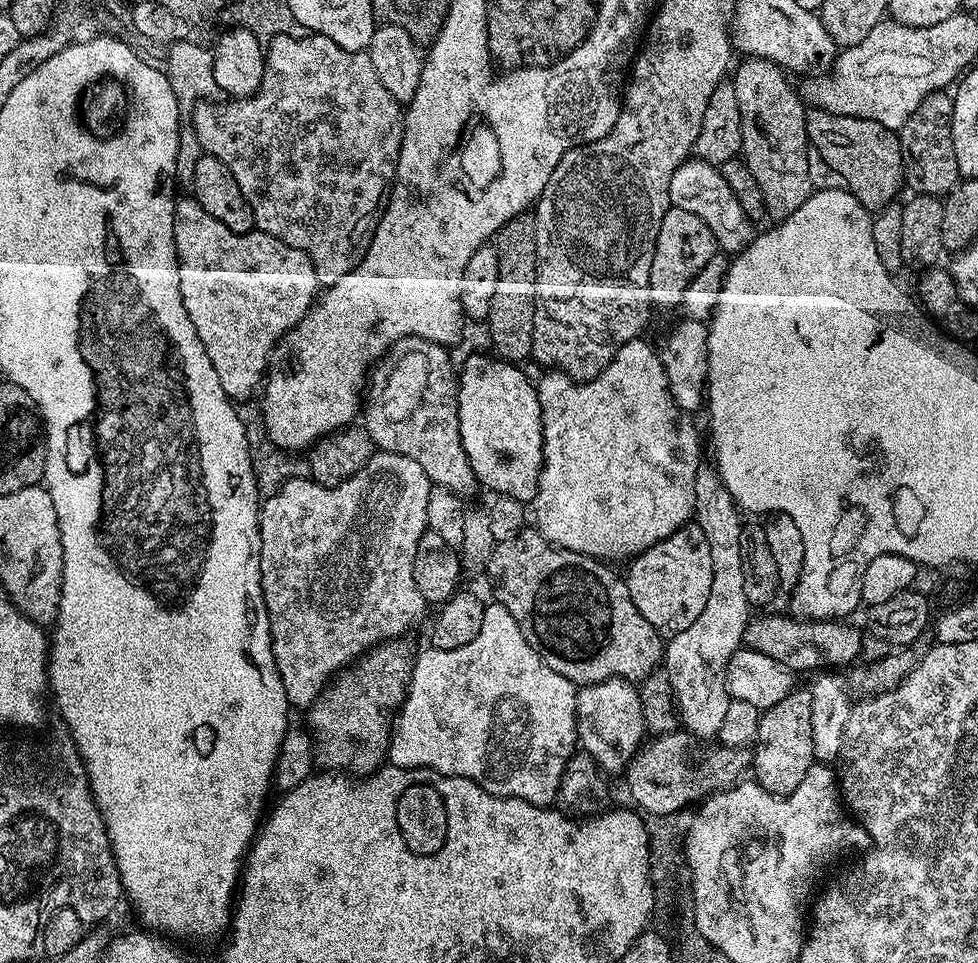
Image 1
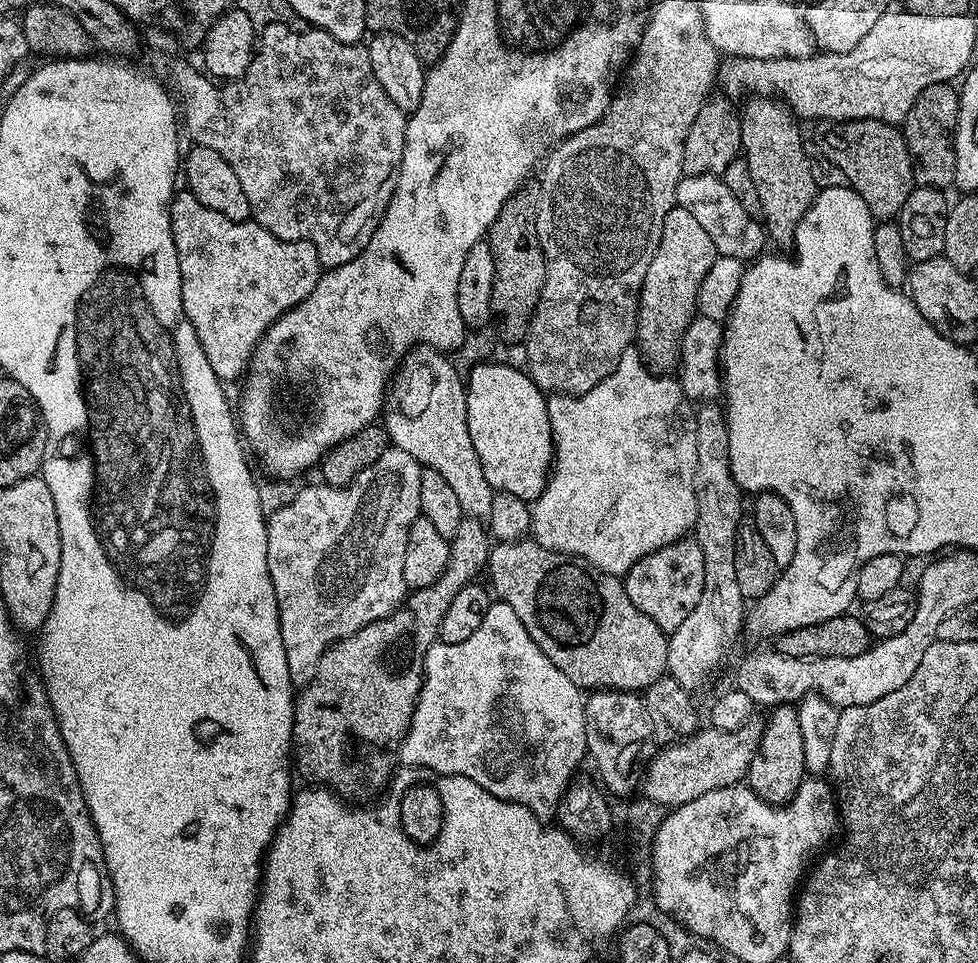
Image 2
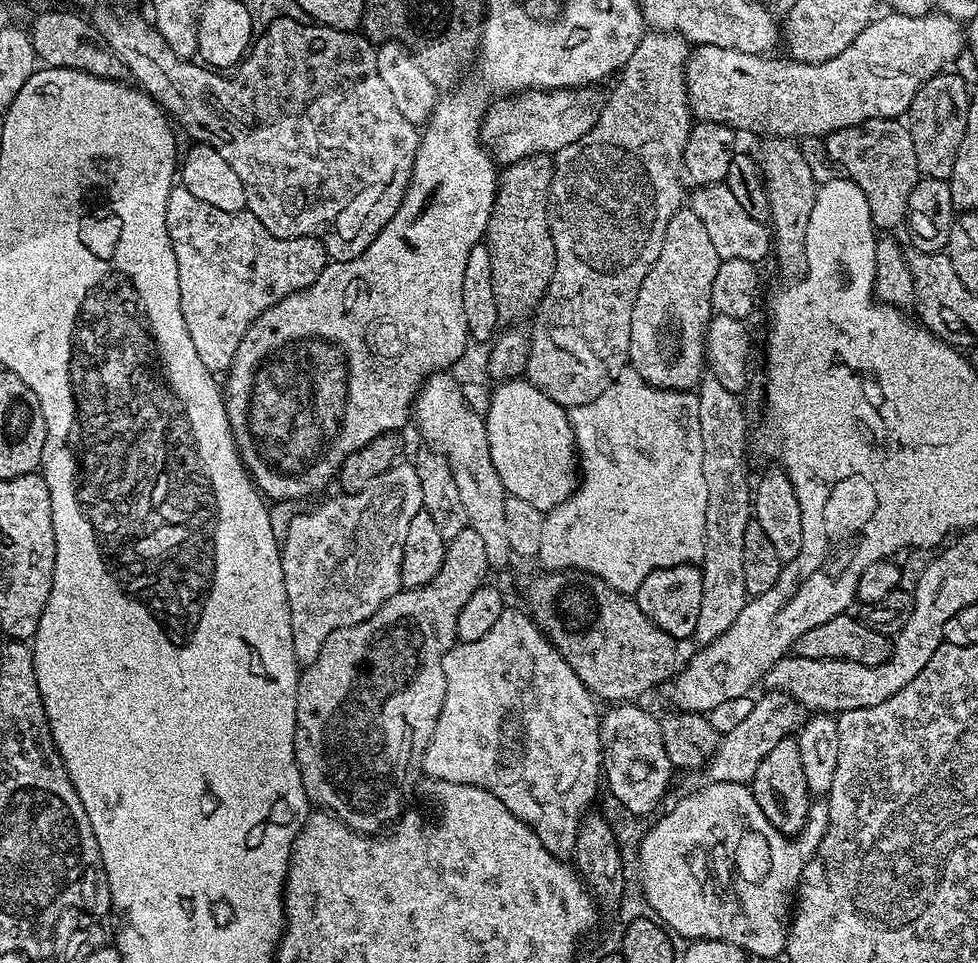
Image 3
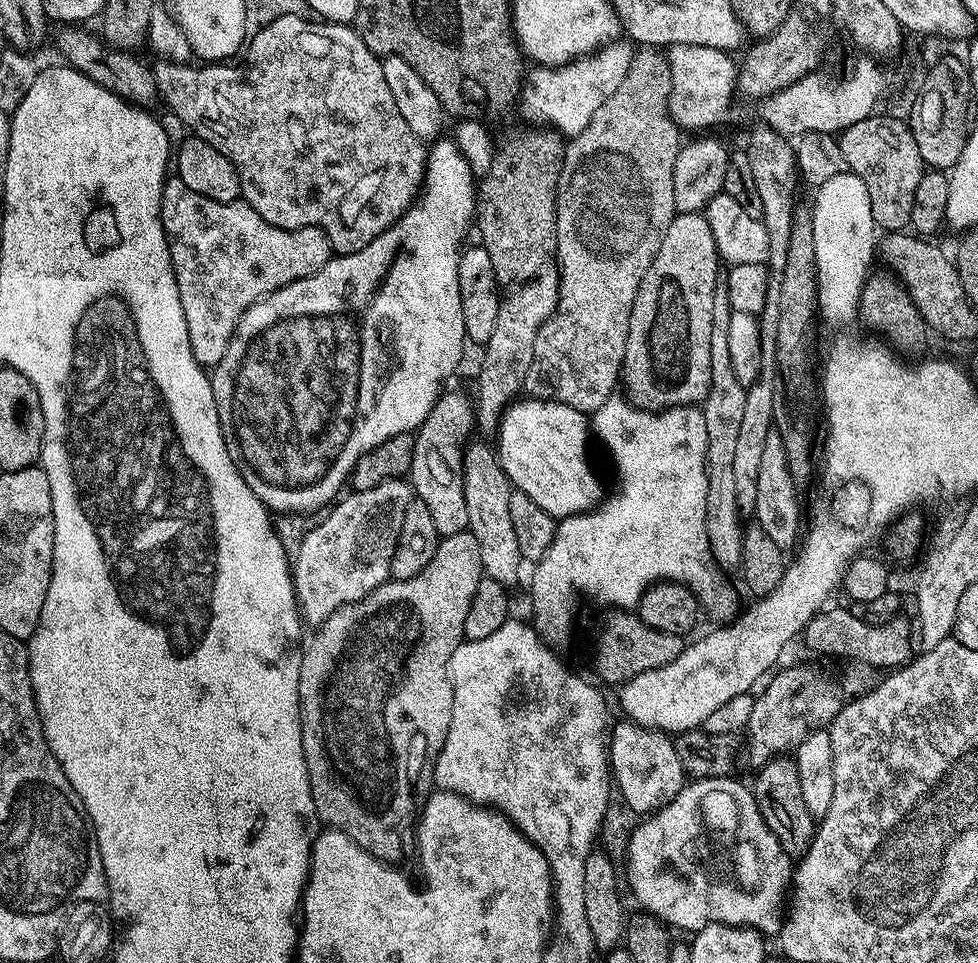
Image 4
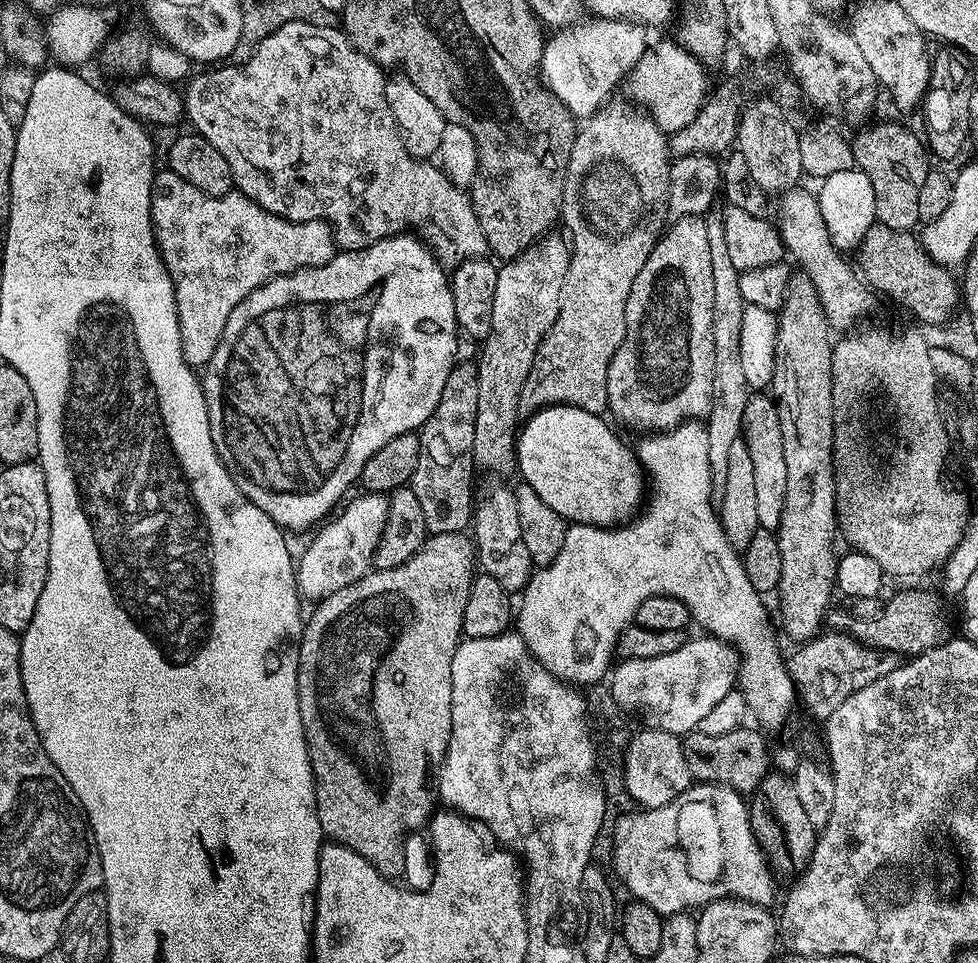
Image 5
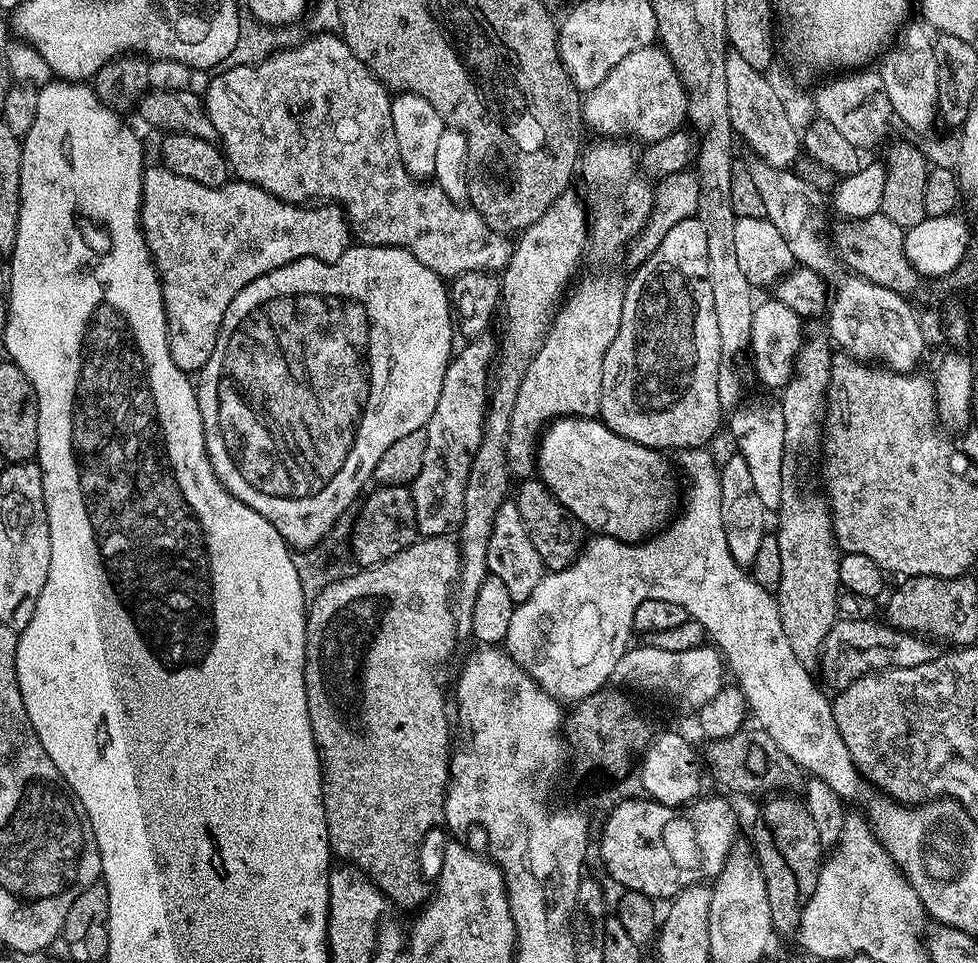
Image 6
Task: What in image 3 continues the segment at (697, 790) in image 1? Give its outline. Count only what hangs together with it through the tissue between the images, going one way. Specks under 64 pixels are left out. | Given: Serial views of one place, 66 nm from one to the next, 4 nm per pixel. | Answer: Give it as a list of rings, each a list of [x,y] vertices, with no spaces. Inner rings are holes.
[[[768,690],[763,694],[765,696],[761,700],[757,699],[753,703],[750,715],[743,722],[719,737],[720,745],[717,746],[716,753],[707,757],[706,773],[708,772],[707,779],[711,783],[734,782],[751,785],[754,770],[758,770],[758,762],[762,762],[762,758],[766,758],[766,754],[770,754],[770,750],[774,750],[778,742],[791,737],[804,723],[805,709],[795,700],[785,696],[783,692]]]

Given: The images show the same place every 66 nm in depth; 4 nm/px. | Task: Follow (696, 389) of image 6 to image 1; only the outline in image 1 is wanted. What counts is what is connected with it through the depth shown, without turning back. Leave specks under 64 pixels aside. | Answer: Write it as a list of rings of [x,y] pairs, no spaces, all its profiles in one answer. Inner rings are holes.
[[[668,207],[662,218],[662,226],[658,230],[658,242],[654,250],[654,262],[650,266],[650,282],[648,290],[653,305],[661,304],[668,308],[679,305],[683,291],[692,279],[718,252],[714,234],[710,234],[710,226],[698,218],[698,214],[690,214],[690,210]]]

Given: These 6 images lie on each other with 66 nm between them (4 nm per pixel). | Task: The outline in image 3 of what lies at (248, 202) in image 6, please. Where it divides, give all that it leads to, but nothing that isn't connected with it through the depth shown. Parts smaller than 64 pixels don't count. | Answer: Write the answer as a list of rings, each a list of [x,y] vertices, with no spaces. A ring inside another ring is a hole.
[[[183,186],[172,187],[170,198],[166,198],[166,230],[170,234],[170,242],[174,246],[174,258],[178,258],[178,290],[182,302],[182,318],[186,318],[186,330],[190,330],[190,339],[194,342],[194,350],[198,353],[199,360],[205,364],[206,370],[210,370],[214,374],[227,373],[228,367],[234,362],[238,342],[242,342],[246,330],[250,330],[250,326],[266,309],[282,302],[282,298],[310,286],[318,278],[318,274],[322,274],[324,265],[329,263],[328,251],[322,246],[322,242],[309,236],[278,238],[274,234],[270,234],[266,230],[266,226],[262,226],[262,222],[258,222],[258,218],[254,218],[251,212],[218,210],[218,206],[210,206],[210,202],[202,202],[202,198],[194,198],[194,194],[190,194],[190,190],[186,190]]]

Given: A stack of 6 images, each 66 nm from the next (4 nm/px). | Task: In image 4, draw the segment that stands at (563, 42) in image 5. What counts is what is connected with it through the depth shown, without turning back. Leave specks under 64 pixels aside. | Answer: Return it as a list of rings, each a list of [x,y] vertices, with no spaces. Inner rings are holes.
[[[613,42],[603,48],[572,61],[571,64],[559,66],[536,66],[527,73],[522,84],[522,99],[518,108],[524,111],[528,120],[537,120],[537,125],[547,126],[560,133],[561,137],[577,136],[586,126],[590,126],[590,118],[594,113],[622,86],[622,78],[632,65],[634,48],[631,43]]]

